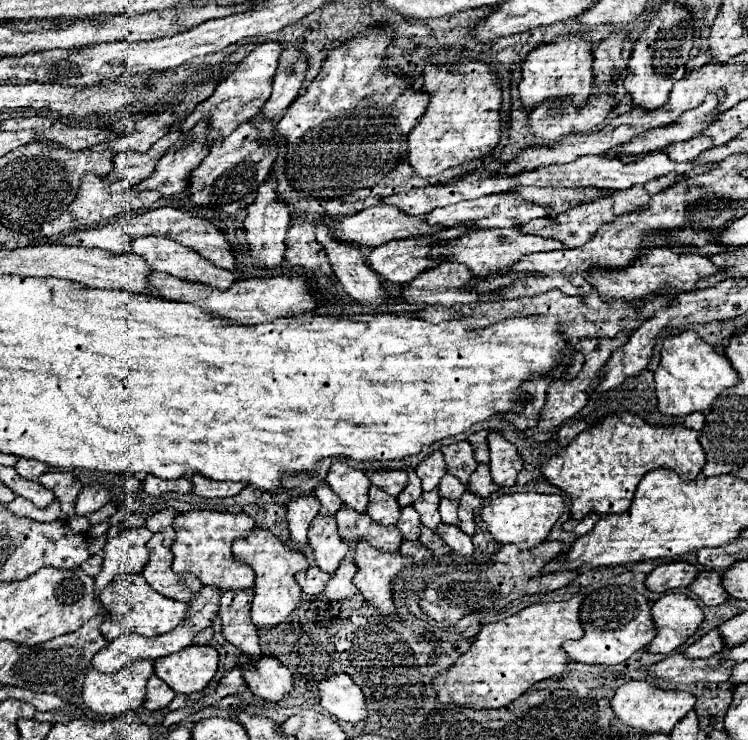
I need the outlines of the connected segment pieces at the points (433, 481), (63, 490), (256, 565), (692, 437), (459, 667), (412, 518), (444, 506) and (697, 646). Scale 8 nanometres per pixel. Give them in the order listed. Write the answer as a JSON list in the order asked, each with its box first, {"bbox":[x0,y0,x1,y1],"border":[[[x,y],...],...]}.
[{"bbox":[416,452,446,492],"border":[[[434,452],[426,460],[422,460],[416,468],[416,474],[422,480],[422,490],[424,492],[434,490],[438,486],[438,482],[442,480],[442,476],[446,474],[446,464],[444,464],[442,452]]]},{"bbox":[38,472,80,520],"border":[[[46,472],[38,478],[38,482],[52,490],[56,500],[60,502],[62,506],[62,520],[68,520],[74,516],[74,502],[76,502],[76,496],[80,492],[80,482],[70,474],[70,472]]]},{"bbox":[232,528,308,630],"border":[[[254,528],[246,538],[236,540],[232,544],[232,554],[234,560],[240,564],[248,564],[252,566],[254,574],[256,574],[256,586],[254,586],[254,600],[252,600],[252,622],[256,624],[258,630],[268,630],[278,626],[280,622],[286,620],[286,616],[298,606],[302,592],[300,586],[294,580],[294,574],[308,568],[306,558],[298,552],[298,550],[290,550],[288,546],[284,546],[274,534],[266,532],[266,530],[258,530]]]},{"bbox":[542,412,706,518],"border":[[[628,412],[608,414],[588,432],[580,432],[560,454],[542,464],[542,474],[550,484],[562,488],[572,502],[572,518],[594,512],[600,516],[626,512],[642,476],[656,468],[674,470],[682,480],[696,480],[706,464],[698,432],[682,424],[674,428],[654,428]]]},{"bbox":[432,594,584,708],"border":[[[576,594],[564,602],[532,604],[518,614],[484,624],[476,634],[472,648],[456,660],[456,664],[432,680],[438,700],[470,708],[502,708],[506,702],[522,696],[534,682],[558,676],[570,662],[562,644],[584,636],[580,620],[580,604],[584,596]]]},{"bbox":[396,508,422,540],"border":[[[402,508],[402,514],[400,514],[400,524],[396,524],[398,528],[400,528],[400,532],[404,534],[404,538],[406,540],[418,540],[420,538],[420,528],[422,528],[422,524],[420,524],[420,516],[418,516],[418,512],[414,510],[414,508]]]},{"bbox":[440,500,458,526],"border":[[[442,500],[440,502],[440,516],[442,516],[442,522],[450,524],[450,526],[458,526],[458,504],[452,502],[452,500]]]},{"bbox":[682,630,724,658],"border":[[[712,630],[706,636],[698,638],[694,644],[690,644],[682,654],[688,658],[710,658],[722,652],[722,648],[724,644],[720,644],[720,636],[716,636],[716,630]]]}]

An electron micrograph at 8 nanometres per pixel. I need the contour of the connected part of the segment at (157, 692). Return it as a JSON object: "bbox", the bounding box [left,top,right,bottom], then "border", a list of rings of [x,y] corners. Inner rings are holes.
{"bbox":[144,674,176,710],"border":[[[152,674],[148,678],[148,684],[146,684],[146,702],[144,702],[144,708],[148,710],[160,710],[164,706],[170,704],[170,700],[176,696],[176,692],[172,692],[172,688],[168,684],[164,684],[156,674]]]}

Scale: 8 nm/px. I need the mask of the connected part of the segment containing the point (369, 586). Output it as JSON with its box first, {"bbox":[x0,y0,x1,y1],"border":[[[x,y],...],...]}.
{"bbox":[354,542,412,618],"border":[[[360,542],[354,560],[358,566],[354,586],[362,592],[364,600],[378,612],[378,616],[398,618],[394,612],[396,604],[392,598],[392,584],[396,576],[406,568],[406,562],[412,562],[412,558],[380,552],[368,542]]]}

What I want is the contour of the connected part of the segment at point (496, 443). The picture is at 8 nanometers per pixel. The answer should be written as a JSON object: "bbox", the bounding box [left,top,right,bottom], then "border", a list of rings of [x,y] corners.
{"bbox":[490,432,522,488],"border":[[[490,432],[490,474],[494,484],[500,488],[510,488],[516,484],[516,476],[522,470],[522,458],[516,454],[516,448],[506,442],[498,432]]]}

